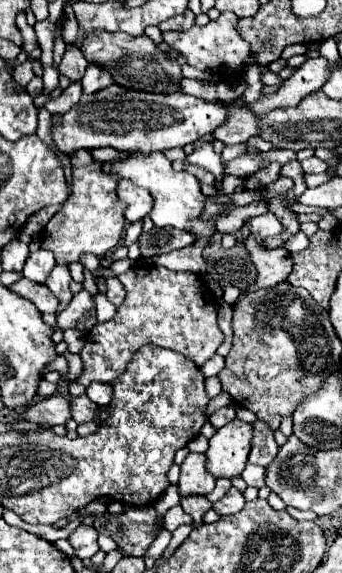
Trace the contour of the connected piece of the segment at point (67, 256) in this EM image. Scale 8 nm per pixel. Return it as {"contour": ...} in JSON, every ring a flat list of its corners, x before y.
{"contour":[[78,149,78,153,72,153,70,161,74,177,72,195,66,201,66,205,48,221,40,241,42,249,54,253,58,265,70,265,74,261,80,261,84,253,92,253,102,259,108,251,112,251,118,245,126,223,124,205,118,201,114,193,118,181,102,173,102,163,94,161,86,149]]}

